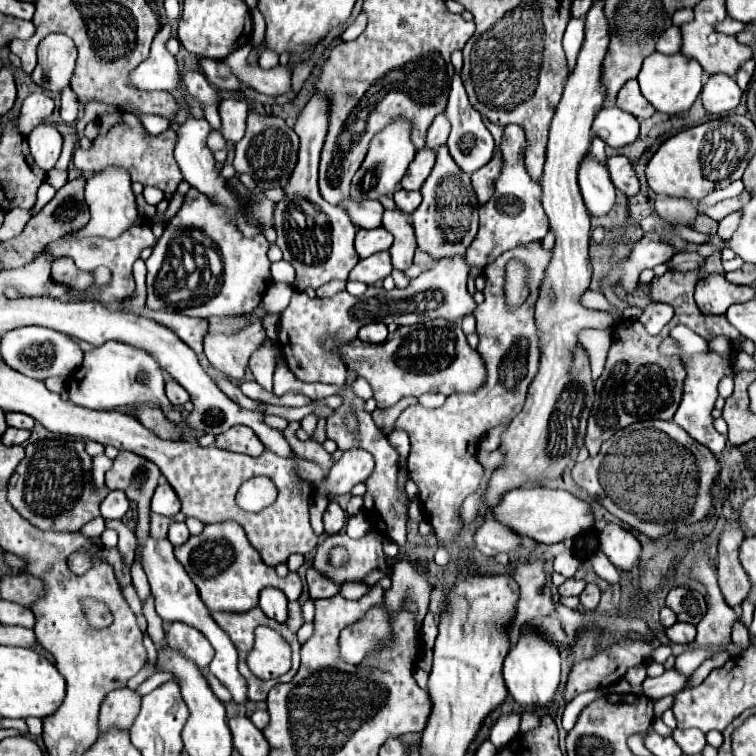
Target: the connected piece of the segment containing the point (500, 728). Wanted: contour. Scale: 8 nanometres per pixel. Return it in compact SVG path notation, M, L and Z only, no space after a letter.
M511 713L511 715L505 715L505 717L501 717L497 723L495 723L495 727L491 729L491 737L489 737L489 741L499 749L499 751L503 751L515 737L517 737L517 733L519 733L519 715L517 713Z

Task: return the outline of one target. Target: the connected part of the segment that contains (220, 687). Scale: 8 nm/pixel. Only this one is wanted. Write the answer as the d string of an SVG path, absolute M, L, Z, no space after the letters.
M203 669L201 673L203 673L203 677L207 679L207 683L209 683L211 691L215 693L215 697L221 699L223 703L229 703L229 701L231 701L231 693L229 693L229 689L227 689L223 683L219 683L215 677L211 677L211 673L207 673L207 669Z

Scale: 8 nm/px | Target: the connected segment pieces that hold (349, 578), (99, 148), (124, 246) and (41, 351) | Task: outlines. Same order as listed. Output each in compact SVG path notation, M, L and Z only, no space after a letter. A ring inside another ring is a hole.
M345 533L331 535L317 546L313 567L323 577L327 577L339 585L363 583L375 569L391 573L391 567L387 565L387 557L385 557L379 541L381 539L375 537L373 533L367 533L363 539L352 539ZM337 545L347 547L347 551L349 551L349 565L345 569L333 569L327 565L327 557L329 557L331 549Z
M117 111L113 115L101 117L101 131L93 139L91 149L77 147L73 151L73 163L85 175L95 173L97 169L105 169L105 165L119 165L129 169L133 181L159 187L163 193L175 193L177 185L183 181L179 165L173 159L176 141L177 135L174 130L168 129L159 135L149 135L143 131L143 125L137 117L133 117L131 113Z
M137 217L137 221L117 239L107 239L107 237L83 237L83 239L75 239L73 235L65 235L53 243L49 243L45 247L45 251L49 253L51 261L57 261L61 257L71 257L75 261L75 265L79 269L91 271L99 265L105 265L111 271L111 281L103 287L93 287L85 293L87 301L99 301L103 305L111 305L115 301L121 301L125 297L129 297L135 291L135 279L133 279L133 263L139 259L139 253L147 247L153 247L157 243L153 231L151 231L151 223L143 217Z
M25 327L25 329L13 329L1 337L1 357L9 367L17 369L19 373L45 381L47 377L53 375L67 377L75 373L75 369L79 369L83 361L83 351L77 345L77 341L73 341L65 333L57 333L45 327Z

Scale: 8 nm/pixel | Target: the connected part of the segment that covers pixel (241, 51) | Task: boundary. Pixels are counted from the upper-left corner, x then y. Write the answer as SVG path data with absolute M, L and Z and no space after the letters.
M247 45L235 49L231 55L221 59L231 73L251 89L263 93L263 95L283 95L291 91L291 65L277 65L273 69L261 69L259 65L249 65L247 63Z

